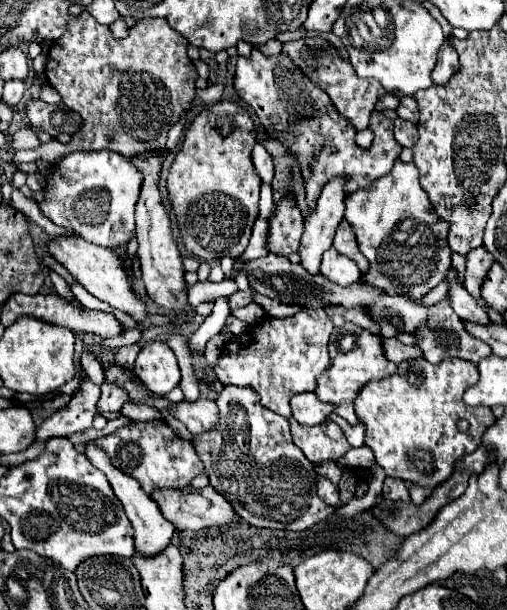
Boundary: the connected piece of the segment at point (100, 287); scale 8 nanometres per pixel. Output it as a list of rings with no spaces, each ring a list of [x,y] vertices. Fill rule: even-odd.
[[[53,236],[47,242],[49,254],[95,298],[131,314],[137,322],[147,316],[147,306],[139,300],[139,296],[131,290],[125,270],[119,266],[119,256],[113,250],[103,250],[95,244],[85,242],[83,238],[77,236]]]

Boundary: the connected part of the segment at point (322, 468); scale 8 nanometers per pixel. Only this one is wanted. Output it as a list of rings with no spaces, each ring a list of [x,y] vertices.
[[[319,462],[319,464],[315,464],[315,472],[317,474],[323,474],[323,476],[327,476],[331,482],[339,482],[339,478],[341,478],[341,470],[337,468],[337,464],[335,462]]]

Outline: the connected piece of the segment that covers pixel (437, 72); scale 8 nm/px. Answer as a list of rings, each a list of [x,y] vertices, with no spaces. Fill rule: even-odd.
[[[445,42],[445,44],[443,44],[443,50],[441,50],[441,54],[439,54],[437,66],[435,66],[435,70],[431,72],[433,84],[437,84],[437,86],[445,86],[447,80],[449,80],[457,70],[459,70],[457,54],[455,54],[455,50],[451,50],[451,44]]]

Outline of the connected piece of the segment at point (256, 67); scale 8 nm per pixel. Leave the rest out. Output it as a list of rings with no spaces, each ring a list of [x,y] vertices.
[[[253,48],[249,58],[239,56],[233,86],[239,96],[255,110],[265,132],[273,138],[279,138],[281,144],[287,144],[287,150],[297,156],[305,178],[307,206],[311,210],[315,208],[319,190],[331,178],[347,174],[347,194],[355,192],[357,188],[367,188],[379,176],[389,174],[401,154],[401,146],[395,142],[391,130],[393,120],[377,110],[369,124],[369,128],[375,132],[373,146],[369,150],[359,148],[355,144],[353,126],[341,114],[337,114],[331,98],[319,86],[315,86],[283,52],[277,56],[265,56],[259,52],[259,48]]]

